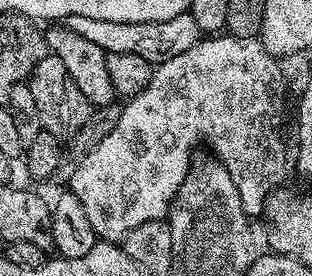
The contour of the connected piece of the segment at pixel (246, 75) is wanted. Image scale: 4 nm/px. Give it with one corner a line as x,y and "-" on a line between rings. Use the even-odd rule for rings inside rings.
218,33
203,38
192,49
180,53
180,57
157,64
152,81
148,81
148,89
125,100
116,129
112,129
92,153
79,158
76,173
70,178
68,189
84,205
95,236
108,243
121,244
136,225
166,219
174,198
190,174
198,139
210,139
210,147
215,151
211,152
232,173
244,213
251,217
261,216
266,210
266,199
283,186
282,178
286,175
286,139
282,136
286,83
278,63
258,39

